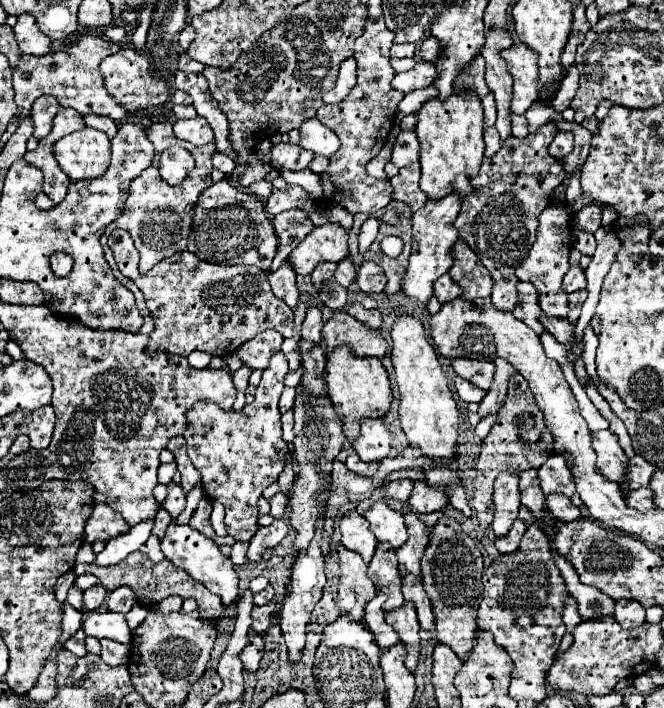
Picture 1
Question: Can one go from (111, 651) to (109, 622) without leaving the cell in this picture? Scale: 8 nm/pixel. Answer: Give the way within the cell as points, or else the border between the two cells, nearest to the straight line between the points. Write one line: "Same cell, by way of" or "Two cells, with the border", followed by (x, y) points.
Two cells, with the border (100, 640), (110, 639), (113, 641), (121, 642), (122, 644), (131, 647)

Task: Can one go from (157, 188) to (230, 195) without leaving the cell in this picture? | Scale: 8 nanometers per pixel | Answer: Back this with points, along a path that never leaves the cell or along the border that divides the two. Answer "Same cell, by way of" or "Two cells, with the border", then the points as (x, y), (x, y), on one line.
Two cells, with the border (187, 251), (196, 204), (199, 202), (200, 194), (213, 183)

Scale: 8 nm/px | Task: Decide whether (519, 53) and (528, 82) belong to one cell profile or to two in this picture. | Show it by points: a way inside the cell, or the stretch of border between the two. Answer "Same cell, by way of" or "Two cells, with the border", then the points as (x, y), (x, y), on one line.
Same cell, by way of (522, 73)

